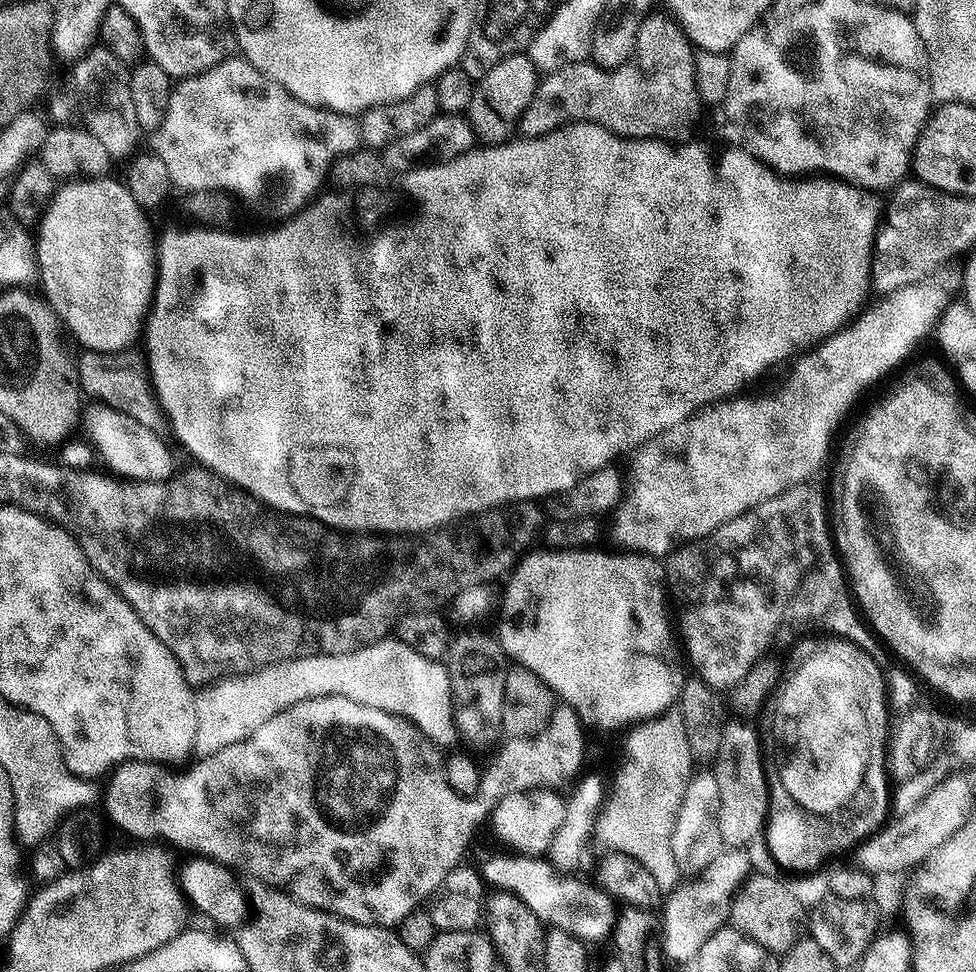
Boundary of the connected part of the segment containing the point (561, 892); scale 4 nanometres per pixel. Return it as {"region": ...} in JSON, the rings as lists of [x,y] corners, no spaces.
{"region":[[[505,854],[492,856],[482,867],[485,885],[493,889],[512,892],[530,908],[549,929],[557,928],[574,938],[591,942],[604,940],[613,935],[618,915],[617,901],[595,883],[575,880],[572,874],[561,874],[548,863],[547,859],[535,856]]]}

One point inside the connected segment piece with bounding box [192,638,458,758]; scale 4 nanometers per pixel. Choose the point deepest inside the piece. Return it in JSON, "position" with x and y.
{"position":[389,675]}

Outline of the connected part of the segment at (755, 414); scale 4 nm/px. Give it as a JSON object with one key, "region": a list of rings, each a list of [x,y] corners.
{"region":[[[927,278],[916,281],[912,285],[902,286],[901,289],[881,295],[879,297],[880,301],[877,304],[869,303],[855,319],[845,324],[840,331],[835,332],[833,336],[828,337],[828,339],[822,341],[816,347],[810,348],[807,352],[803,353],[791,365],[792,373],[784,388],[780,388],[776,392],[760,394],[764,396],[741,395],[739,398],[729,398],[709,404],[707,408],[700,409],[699,412],[694,413],[690,418],[678,422],[678,426],[670,426],[670,430],[662,430],[662,434],[658,434],[640,445],[635,452],[631,453],[630,461],[632,460],[632,465],[628,468],[628,476],[626,472],[626,483],[623,485],[621,498],[610,513],[610,519],[612,519],[612,540],[617,544],[613,545],[617,549],[627,550],[632,554],[664,558],[673,550],[679,548],[681,544],[687,544],[690,540],[701,540],[702,537],[708,536],[714,530],[718,530],[718,526],[722,526],[734,518],[746,514],[746,510],[756,508],[762,502],[766,502],[770,498],[782,494],[787,488],[793,488],[796,484],[811,481],[811,476],[823,466],[824,459],[828,456],[828,447],[832,444],[832,435],[835,434],[836,427],[840,424],[840,419],[855,406],[856,399],[871,384],[878,383],[887,372],[894,371],[919,346],[920,340],[926,339],[927,336],[929,339],[930,333],[935,329],[937,320],[948,309],[948,305],[953,303],[954,296],[952,296],[951,282],[936,279]]]}

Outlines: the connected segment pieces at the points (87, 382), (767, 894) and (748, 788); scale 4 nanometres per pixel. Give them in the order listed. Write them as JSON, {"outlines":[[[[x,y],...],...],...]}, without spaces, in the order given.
{"outlines":[[[[136,350],[122,352],[90,352],[85,351],[78,360],[80,369],[80,387],[85,393],[92,395],[95,401],[108,404],[114,410],[132,416],[142,426],[163,433],[166,428],[164,409],[156,398],[152,387],[150,373],[143,355]]],[[[749,875],[732,900],[731,927],[773,954],[788,952],[806,932],[806,907],[794,898],[791,885],[782,881],[779,877]]],[[[725,723],[722,746],[714,761],[714,771],[718,782],[718,834],[722,834],[725,848],[744,848],[753,834],[765,831],[767,818],[768,788],[764,776],[764,761],[760,740],[751,728],[751,723]]]]}

